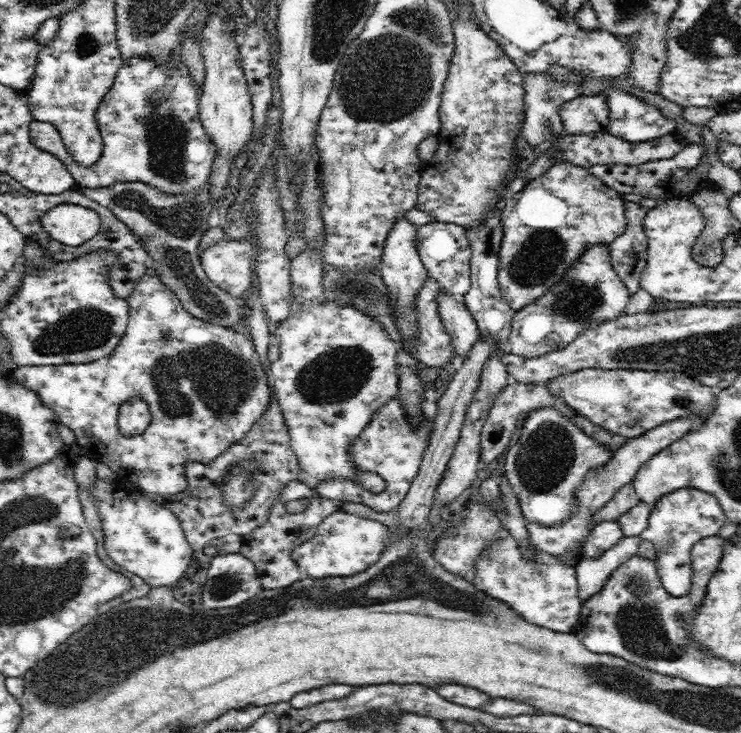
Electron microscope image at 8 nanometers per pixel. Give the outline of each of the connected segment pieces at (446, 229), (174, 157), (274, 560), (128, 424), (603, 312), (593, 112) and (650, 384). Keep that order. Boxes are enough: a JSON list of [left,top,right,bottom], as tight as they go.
[[417,220,472,298],[30,56,218,195],[241,480,339,589],[117,397,151,437],[508,245,630,358],[558,92,609,133],[546,368,716,440]]

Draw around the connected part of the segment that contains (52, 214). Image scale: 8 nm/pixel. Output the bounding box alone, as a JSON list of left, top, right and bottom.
[40,204,101,246]

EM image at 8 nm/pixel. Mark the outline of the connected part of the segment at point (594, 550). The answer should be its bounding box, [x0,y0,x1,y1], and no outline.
[583,520,623,558]

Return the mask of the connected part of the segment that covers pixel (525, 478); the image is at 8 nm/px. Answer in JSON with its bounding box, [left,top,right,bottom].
[503,408,614,526]

